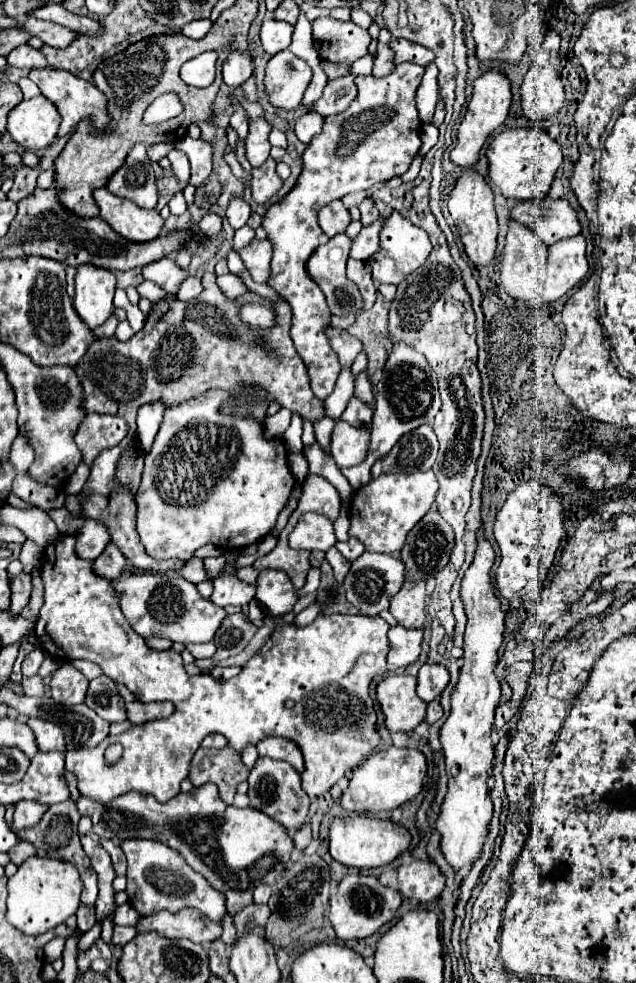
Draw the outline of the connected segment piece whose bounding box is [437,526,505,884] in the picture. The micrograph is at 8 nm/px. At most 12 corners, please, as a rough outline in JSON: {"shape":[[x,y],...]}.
{"shape":[[477,528],[461,580],[465,664],[441,726],[449,792],[437,830],[457,884],[493,814],[489,740],[505,614]]}

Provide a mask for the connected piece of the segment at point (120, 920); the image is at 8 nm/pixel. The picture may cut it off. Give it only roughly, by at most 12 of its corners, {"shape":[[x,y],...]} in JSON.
{"shape":[[119,908],[115,924],[137,926],[141,916],[135,908]]}

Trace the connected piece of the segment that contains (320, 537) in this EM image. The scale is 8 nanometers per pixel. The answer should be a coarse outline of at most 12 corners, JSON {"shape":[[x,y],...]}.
{"shape":[[317,513],[302,515],[289,536],[293,549],[327,552],[337,538]]}

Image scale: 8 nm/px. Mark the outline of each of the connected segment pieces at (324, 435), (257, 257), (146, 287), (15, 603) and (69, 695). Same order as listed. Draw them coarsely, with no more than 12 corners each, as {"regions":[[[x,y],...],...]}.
{"regions":[[[321,418],[313,424],[315,438],[325,454],[331,452],[333,418]],[[255,238],[239,250],[252,279],[267,284],[271,242]],[[147,282],[137,286],[143,298],[159,302],[173,298],[173,294],[161,290],[157,284]],[[31,574],[11,578],[11,610],[19,614],[31,594]],[[69,662],[51,676],[51,696],[63,706],[85,702],[89,680]]]}

